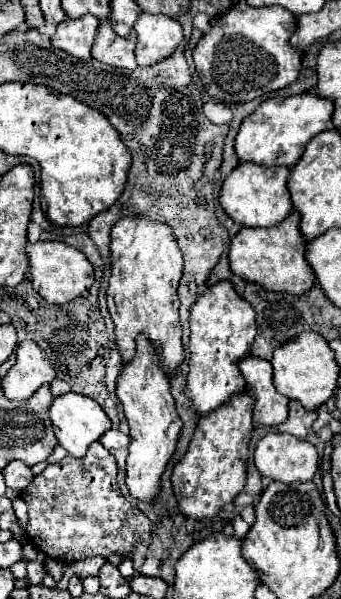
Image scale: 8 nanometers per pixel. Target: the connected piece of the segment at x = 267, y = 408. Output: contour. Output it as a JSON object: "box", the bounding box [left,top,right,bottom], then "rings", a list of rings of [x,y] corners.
{"box":[239,356,289,426],"rings":[[[247,356],[243,362],[239,362],[239,368],[247,380],[247,390],[255,400],[253,420],[265,426],[277,426],[285,422],[289,414],[289,398],[283,398],[283,394],[275,390],[271,362]]]}

